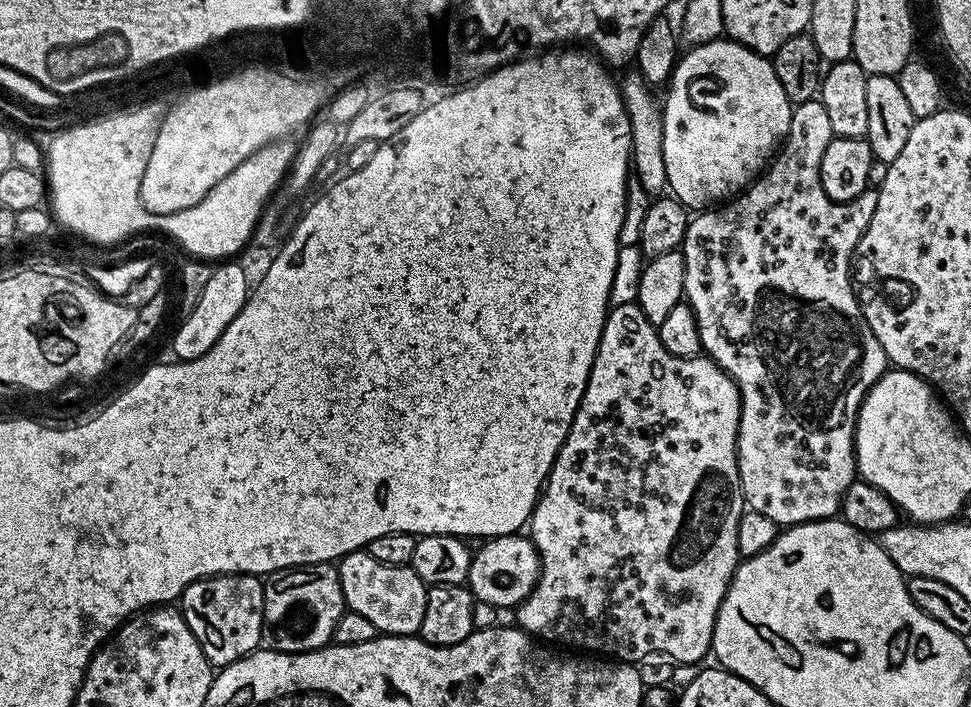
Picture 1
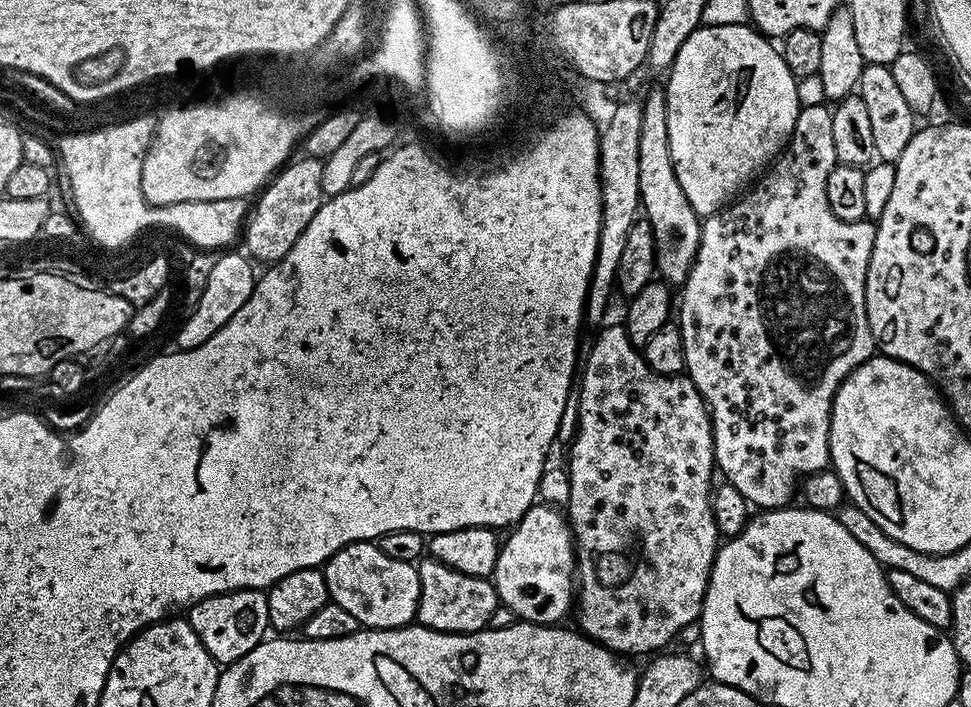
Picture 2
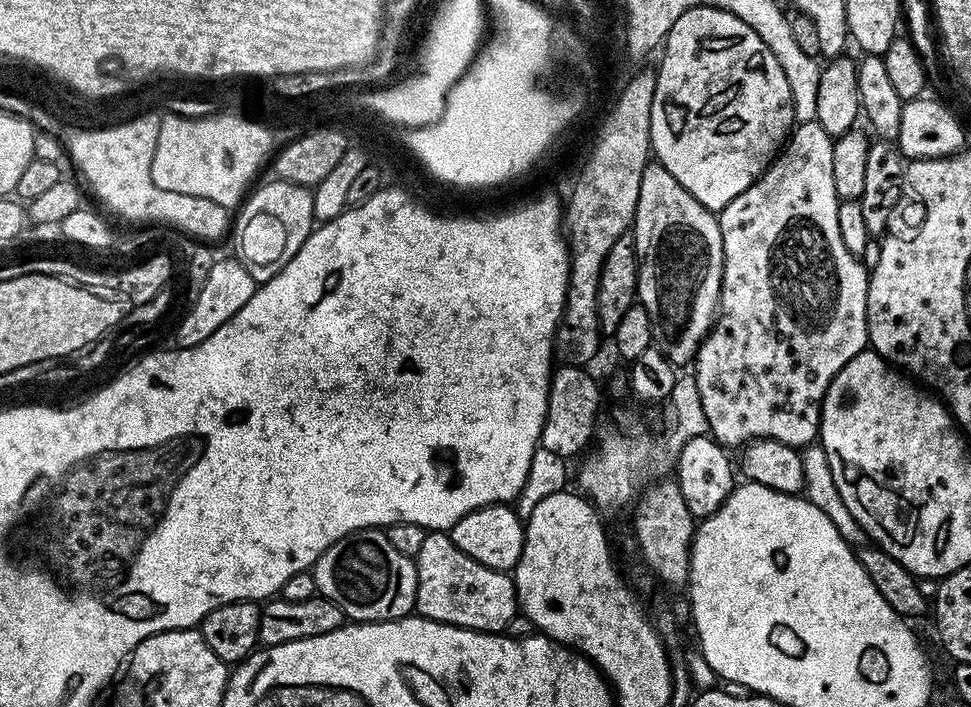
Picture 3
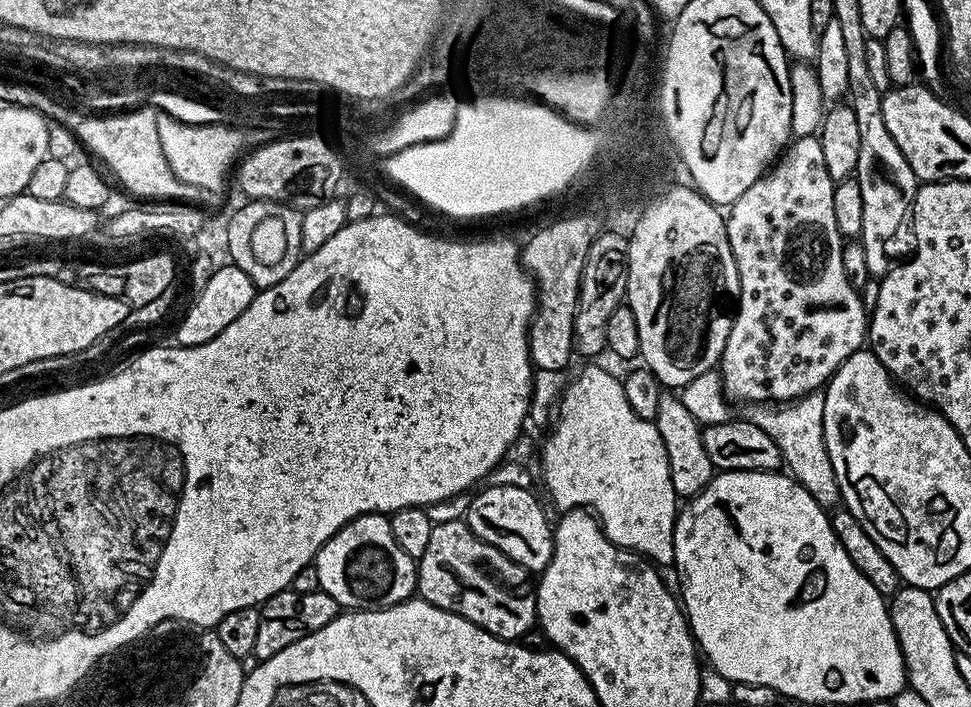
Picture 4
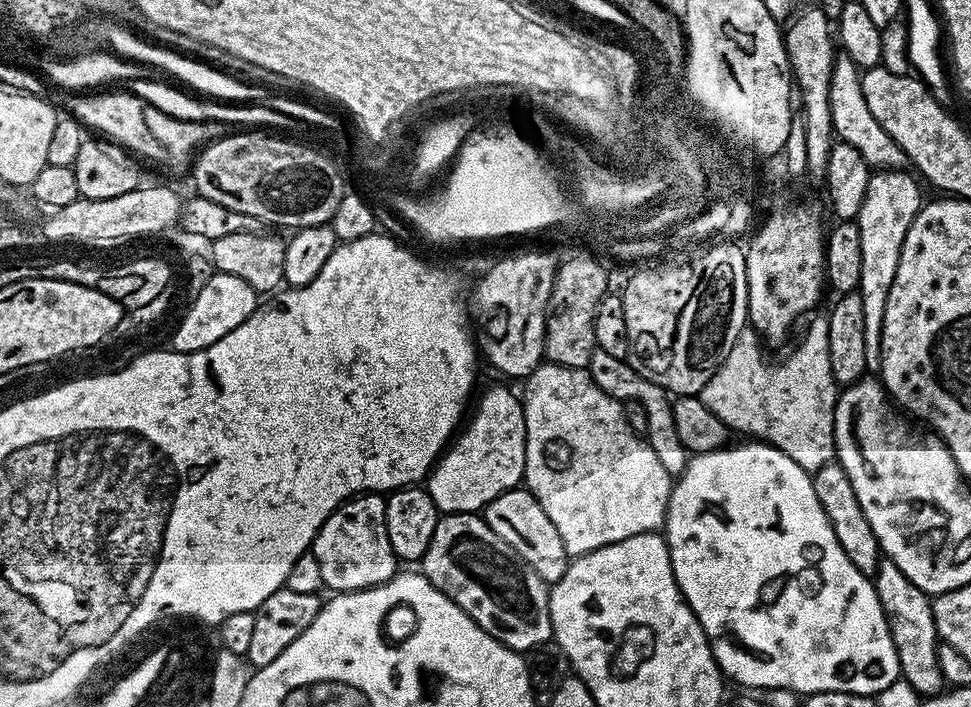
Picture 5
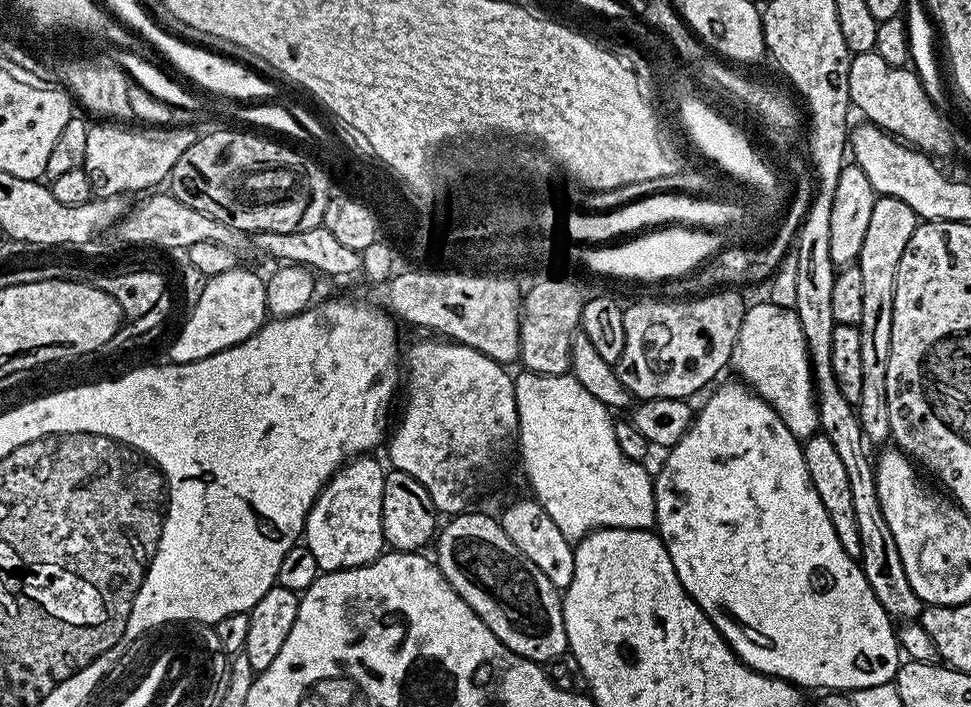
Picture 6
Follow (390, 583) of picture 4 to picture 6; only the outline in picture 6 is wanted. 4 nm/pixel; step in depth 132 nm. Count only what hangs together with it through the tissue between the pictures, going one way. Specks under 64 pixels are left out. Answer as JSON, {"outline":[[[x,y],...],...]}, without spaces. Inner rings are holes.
{"outline":[[[365,454],[349,460],[336,471],[324,491],[318,493],[314,506],[308,512],[302,540],[310,554],[314,554],[321,573],[366,566],[385,551],[382,490],[386,468],[376,458],[375,455]]]}

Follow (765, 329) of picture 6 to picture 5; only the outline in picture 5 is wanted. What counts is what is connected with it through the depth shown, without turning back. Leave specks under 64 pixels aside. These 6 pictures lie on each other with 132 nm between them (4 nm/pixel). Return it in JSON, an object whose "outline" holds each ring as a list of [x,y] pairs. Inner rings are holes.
{"outline":[[[821,314],[811,320],[802,342],[784,361],[766,362],[761,349],[763,350],[763,347],[755,329],[745,328],[741,331],[718,370],[698,393],[700,400],[716,417],[726,422],[731,431],[750,433],[755,439],[771,442],[775,448],[794,458],[794,462],[798,462],[802,470],[809,474],[814,473],[822,466],[833,463],[836,455],[836,446],[832,442],[832,427],[840,388],[830,367],[827,315]]]}

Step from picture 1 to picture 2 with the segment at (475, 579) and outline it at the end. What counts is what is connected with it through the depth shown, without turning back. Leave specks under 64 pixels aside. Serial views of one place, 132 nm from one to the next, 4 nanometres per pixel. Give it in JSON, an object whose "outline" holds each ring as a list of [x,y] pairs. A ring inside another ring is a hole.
{"outline":[[[537,502],[508,534],[490,577],[501,605],[521,621],[559,625],[560,619],[573,611],[576,580],[576,546],[565,513]]]}

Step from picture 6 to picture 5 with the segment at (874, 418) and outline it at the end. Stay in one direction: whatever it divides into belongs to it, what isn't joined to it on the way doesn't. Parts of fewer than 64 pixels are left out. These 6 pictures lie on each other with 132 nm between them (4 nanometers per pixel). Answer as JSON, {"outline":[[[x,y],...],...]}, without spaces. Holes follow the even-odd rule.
{"outline":[[[904,170],[873,171],[868,177],[866,196],[862,198],[860,212],[854,221],[862,234],[862,274],[858,291],[862,298],[862,314],[866,318],[866,362],[872,370],[880,366],[882,318],[890,286],[894,286],[894,274],[898,274],[902,242],[906,242],[906,234],[922,207],[917,177],[906,173]]]}

